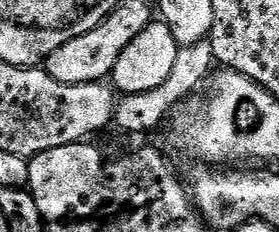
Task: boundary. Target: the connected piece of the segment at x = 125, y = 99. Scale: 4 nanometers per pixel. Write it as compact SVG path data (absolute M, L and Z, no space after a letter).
M208 41L187 45L186 47L178 47L175 53L175 65L172 67L170 75L163 81L163 85L159 85L155 89L147 89L147 93L121 95L116 100L116 126L121 126L129 135L145 135L148 131L155 130L165 118L166 122L174 108L193 92L196 92L214 74L214 71L215 60L213 50Z

